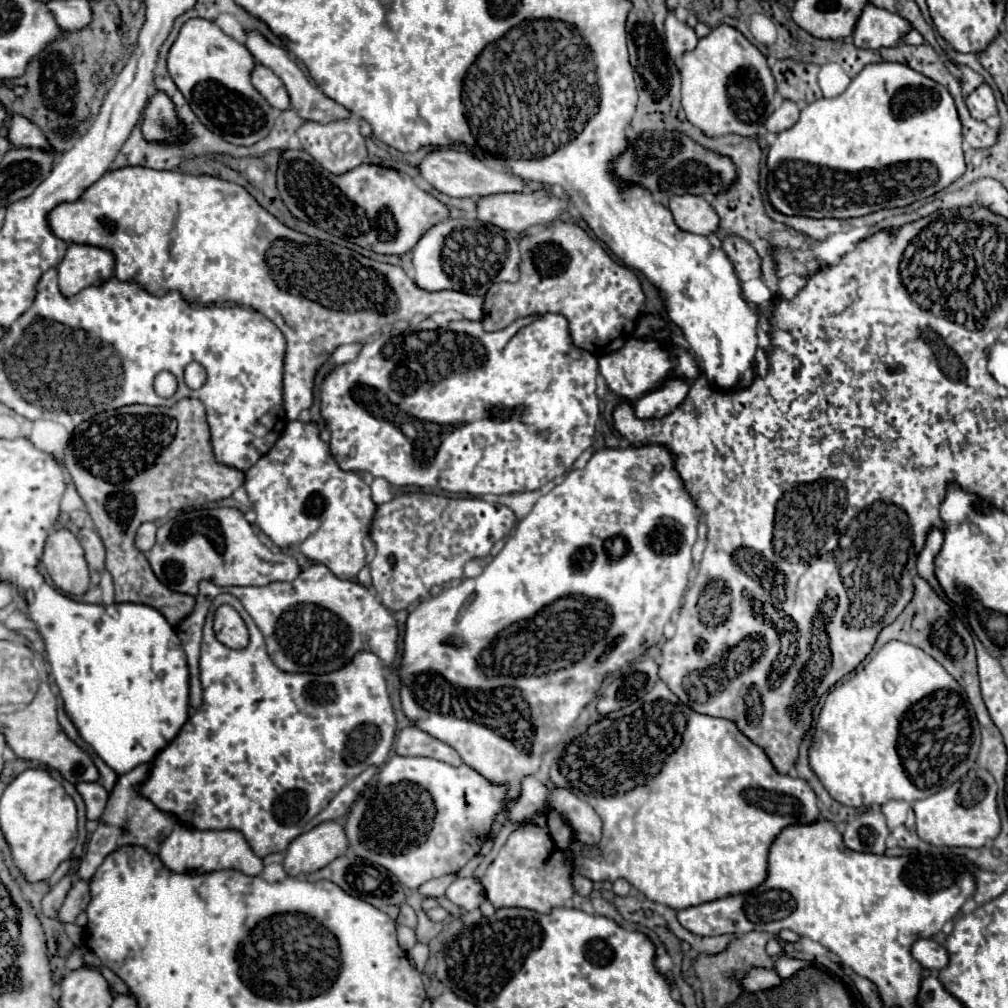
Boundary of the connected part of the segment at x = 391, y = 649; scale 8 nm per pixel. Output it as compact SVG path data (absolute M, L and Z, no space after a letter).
M312 565L308 569L304 569L292 583L282 583L282 581L274 581L262 587L218 587L212 585L210 581L202 581L200 583L200 593L196 597L196 609L176 627L176 633L182 641L182 647L186 651L188 657L188 667L190 667L190 705L194 709L198 709L202 705L202 687L200 687L200 673L198 673L198 657L200 657L200 641L202 641L202 627L204 627L204 619L208 613L208 607L212 603L212 599L220 593L232 593L234 597L240 599L240 603L244 605L244 609L250 613L250 617L256 621L258 629L262 631L264 639L266 639L266 647L268 647L268 655L274 661L274 665L286 673L330 673L332 669L342 669L344 665L348 665L348 661L352 661L352 657L360 651L372 651L380 657L384 669L390 669L394 659L396 659L396 651L398 651L398 625L396 619L392 615L390 609L386 609L380 599L364 585L356 583L356 581L344 581L338 579L326 565Z

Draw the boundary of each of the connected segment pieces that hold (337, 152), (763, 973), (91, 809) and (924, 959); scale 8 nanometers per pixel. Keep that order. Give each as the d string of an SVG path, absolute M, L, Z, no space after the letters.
M360 119L354 121L332 121L328 125L320 125L314 121L306 121L300 129L298 129L298 139L300 145L306 153L310 153L326 171L334 173L334 175L342 175L346 171L352 171L354 167L362 165L366 161L366 141L360 135Z
M750 969L742 979L742 987L746 991L762 991L778 983L780 983L780 977L776 975L776 971L766 971L766 969Z
M94 781L94 783L78 783L76 789L78 789L78 793L82 795L82 799L86 803L86 817L90 821L98 821L104 807L106 807L106 801L108 801L106 789L98 781Z
M918 939L912 947L912 955L914 959L918 959L922 963L924 969L928 971L940 971L948 965L948 951L944 949L944 945L936 943L934 939Z

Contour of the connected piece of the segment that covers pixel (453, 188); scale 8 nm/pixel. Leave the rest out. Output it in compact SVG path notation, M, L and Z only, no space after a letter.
M434 149L430 151L418 165L420 177L426 179L436 191L448 197L486 197L494 193L508 193L508 191L524 191L524 181L510 173L500 173L486 167L480 159L470 153L454 151L454 149Z

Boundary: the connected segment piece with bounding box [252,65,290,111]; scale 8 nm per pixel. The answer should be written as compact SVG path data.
M256 65L252 73L252 85L258 89L258 93L274 107L274 109L290 109L290 97L286 93L284 83L280 77L276 77L268 67Z

